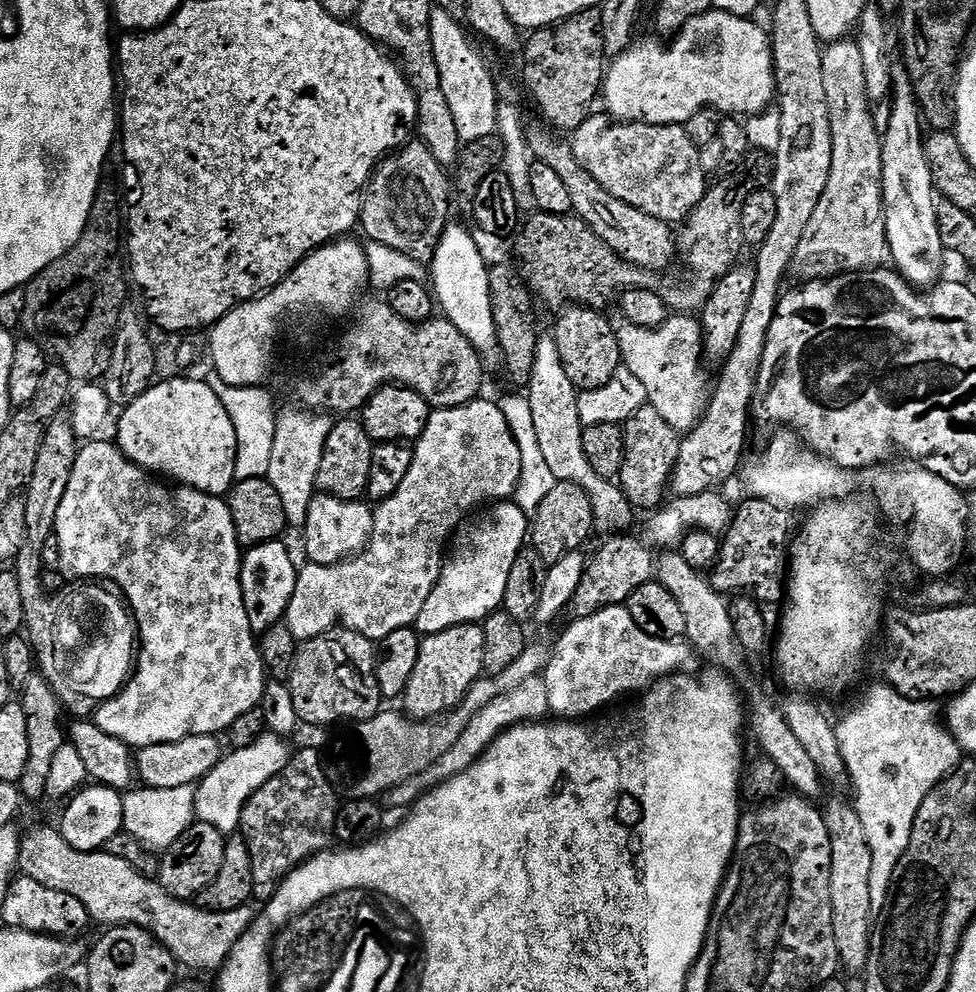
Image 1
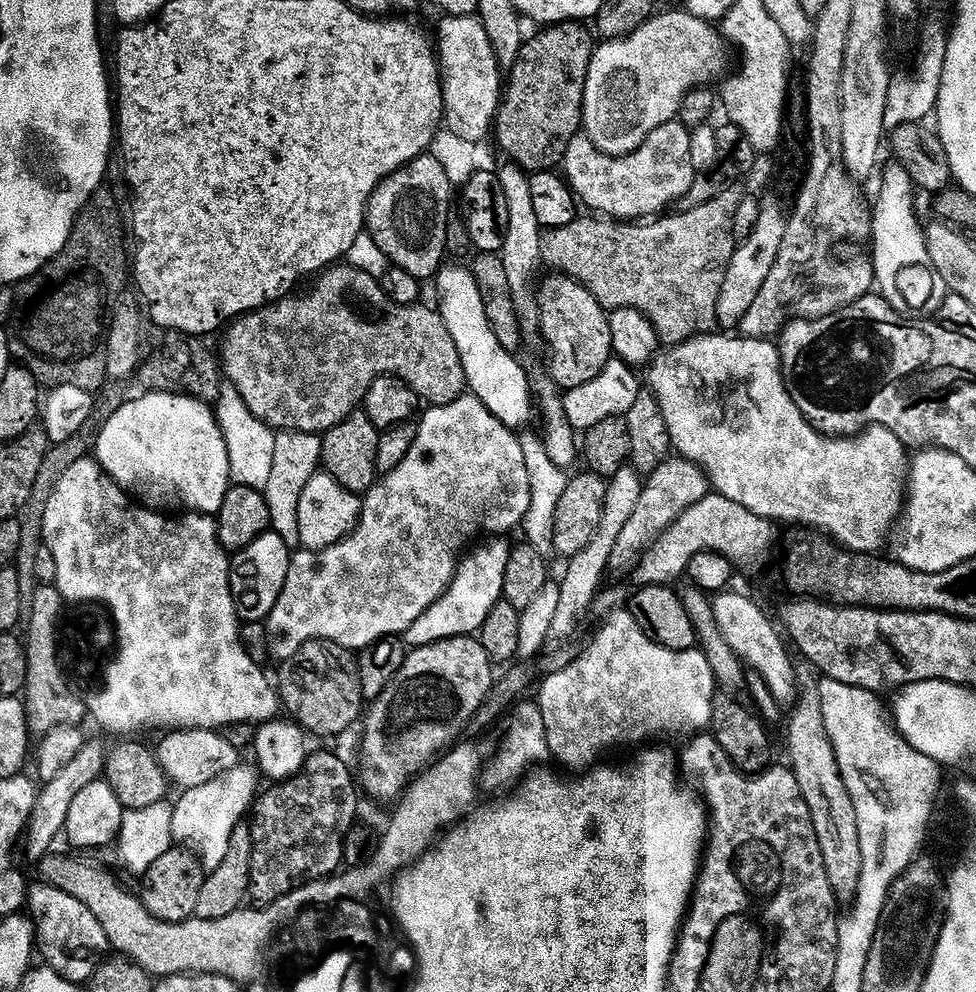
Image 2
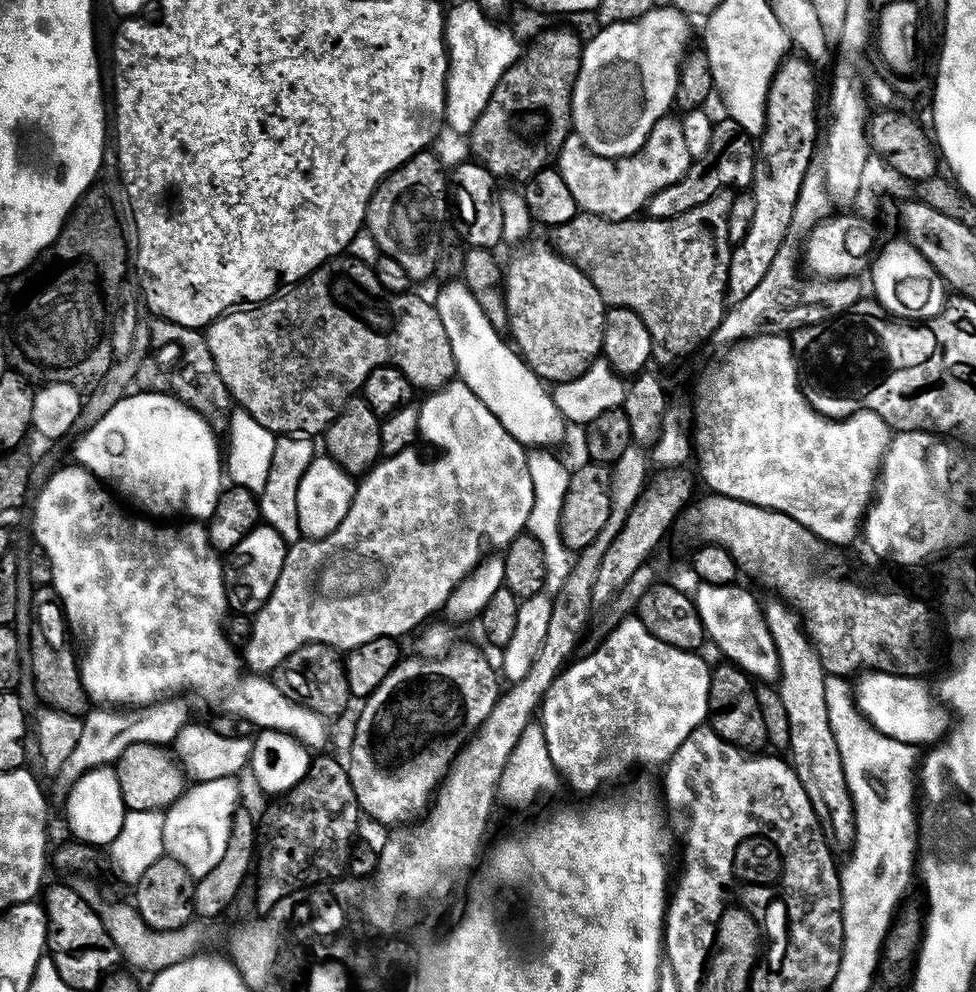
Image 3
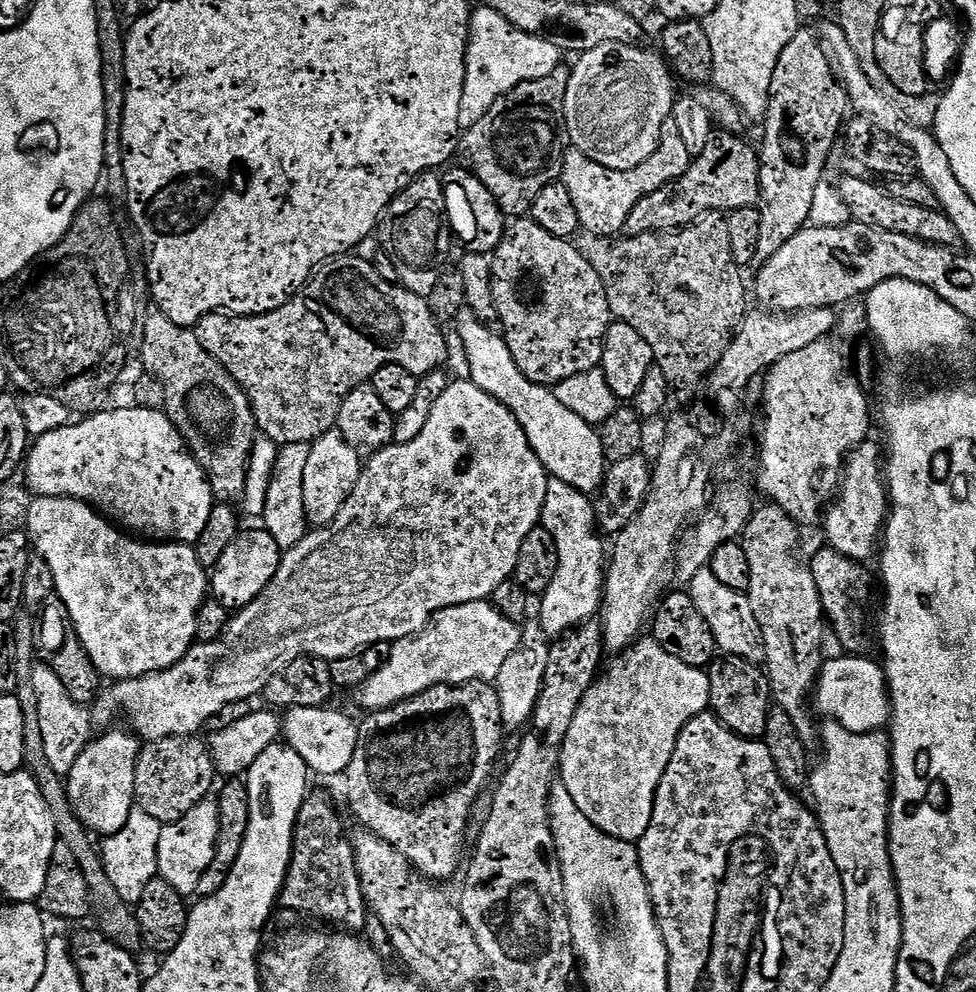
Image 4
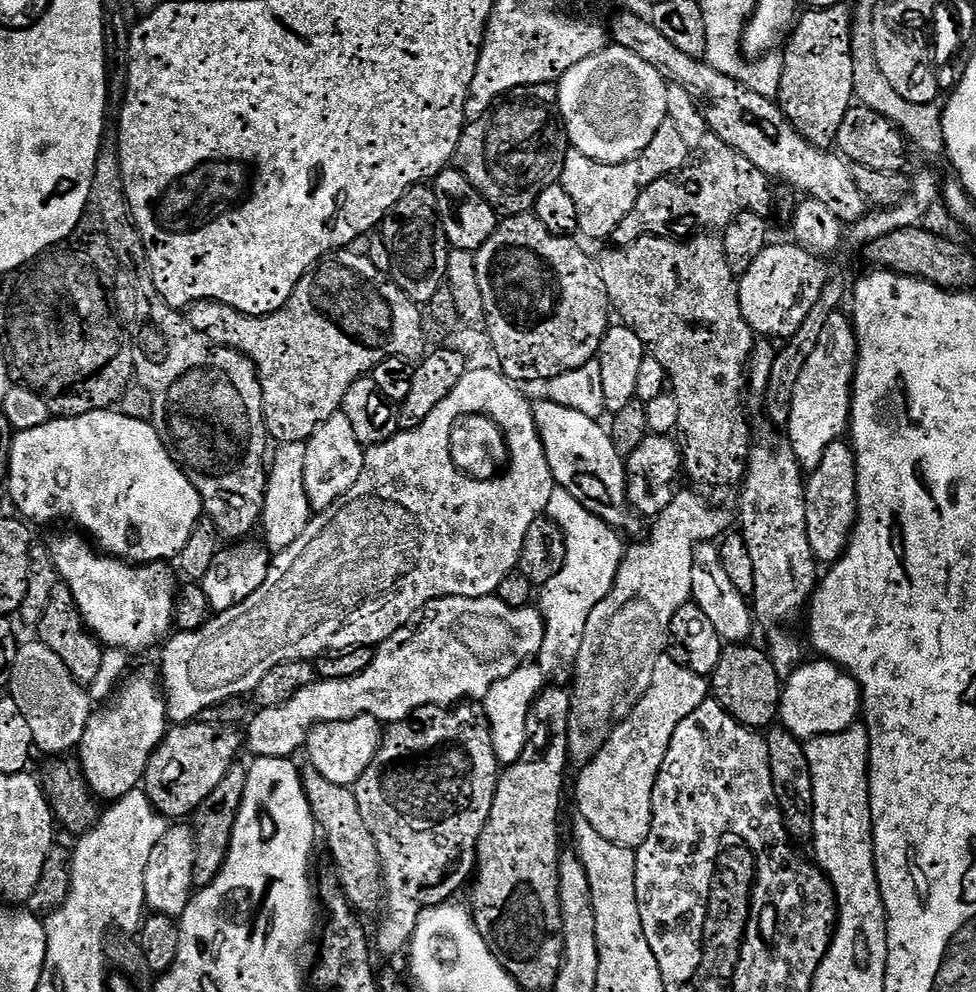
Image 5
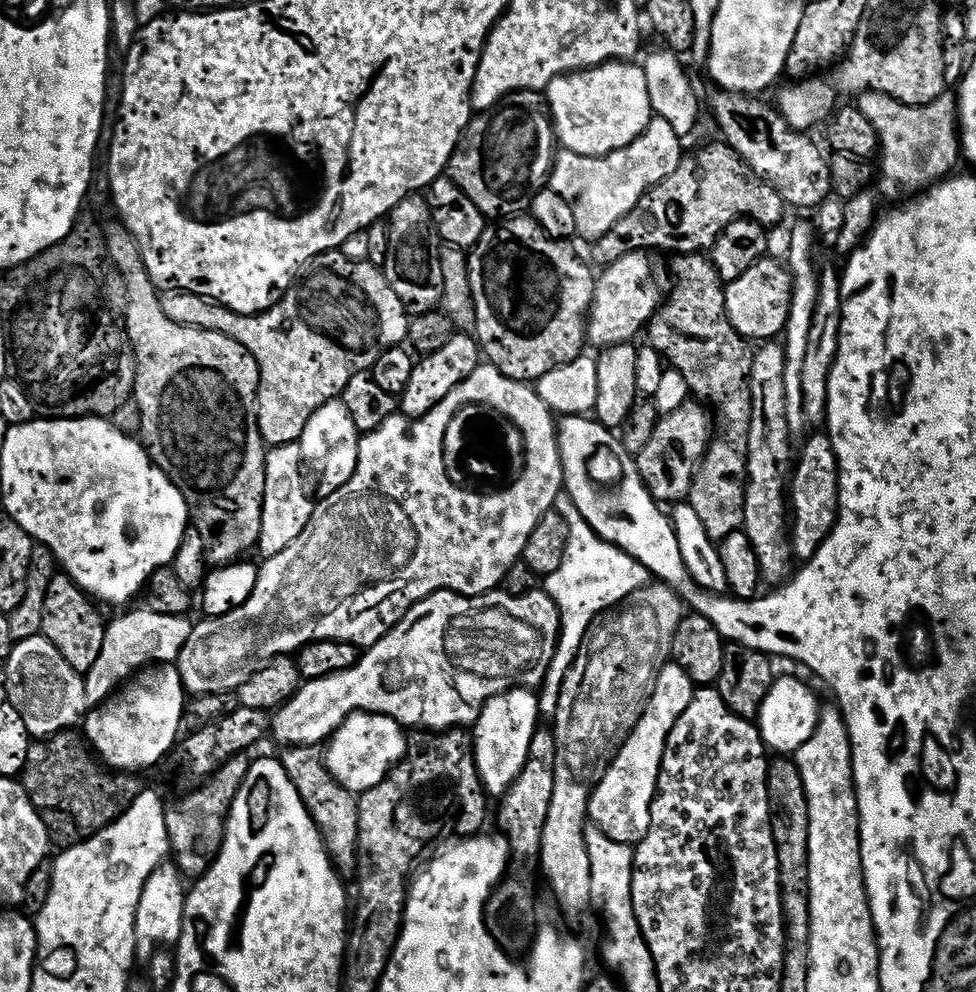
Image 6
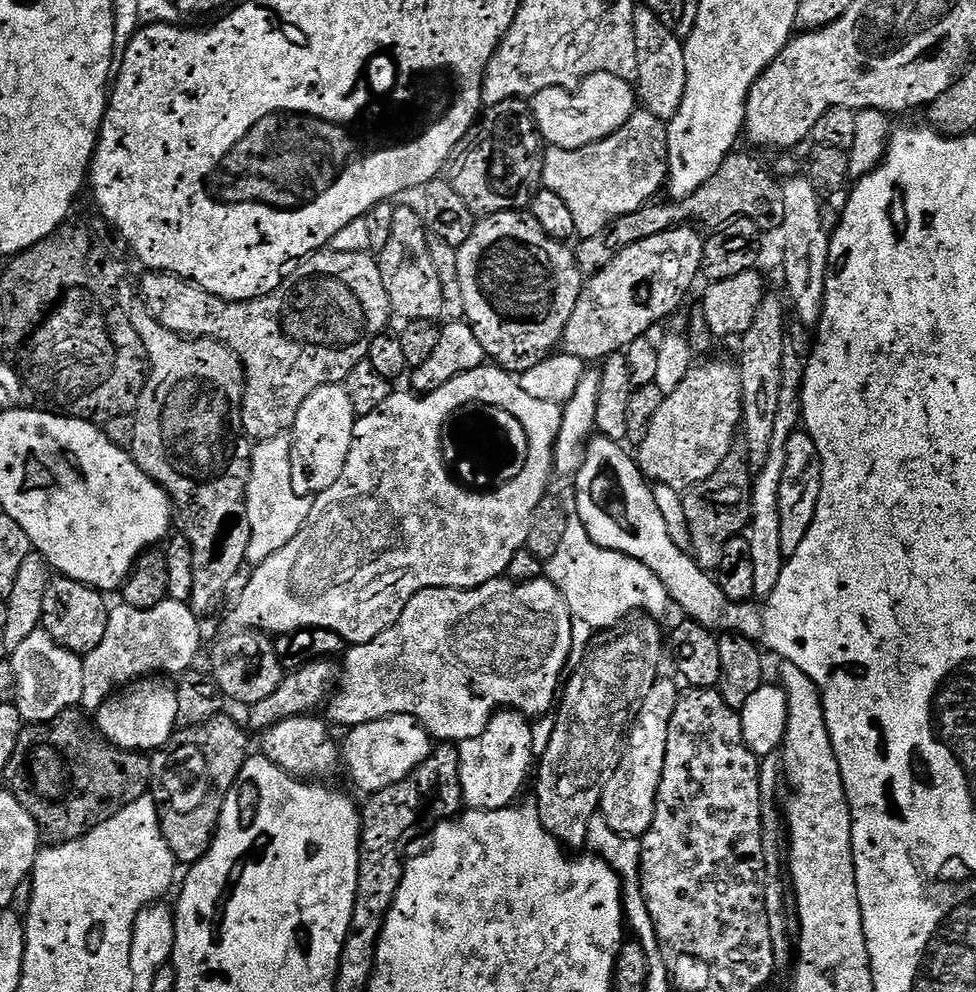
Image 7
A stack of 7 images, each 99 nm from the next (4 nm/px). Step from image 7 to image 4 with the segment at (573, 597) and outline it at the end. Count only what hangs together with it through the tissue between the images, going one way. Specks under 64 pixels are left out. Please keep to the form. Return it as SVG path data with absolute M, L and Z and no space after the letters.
M552 478L546 486L546 502L540 515L542 526L558 542L558 574L552 587L539 597L538 622L545 636L560 638L597 615L602 604L606 575L606 544L596 537L596 518L587 495L566 482Z

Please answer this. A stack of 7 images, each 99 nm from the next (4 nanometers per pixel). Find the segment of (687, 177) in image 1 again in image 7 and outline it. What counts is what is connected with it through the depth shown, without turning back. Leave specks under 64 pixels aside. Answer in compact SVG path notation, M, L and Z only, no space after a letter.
M638 110L626 126L590 146L578 150L549 147L544 154L543 187L566 202L580 238L594 238L618 218L655 201L652 199L667 180L667 123L643 110Z

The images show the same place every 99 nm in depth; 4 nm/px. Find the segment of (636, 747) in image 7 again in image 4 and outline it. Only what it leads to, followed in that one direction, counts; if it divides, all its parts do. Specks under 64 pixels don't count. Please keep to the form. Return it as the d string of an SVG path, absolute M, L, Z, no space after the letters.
M637 639L632 647L613 655L611 657L612 661L610 659L607 661L606 667L599 673L598 679L582 698L581 704L574 714L573 721L570 722L570 728L564 735L564 741L560 747L560 766L558 769L559 783L564 784L566 790L570 790L570 795L574 798L574 803L578 806L578 810L582 810L582 814L586 814L586 818L590 818L590 822L594 822L594 826L598 826L598 830L602 830L619 840L629 842L639 842L646 834L646 830L650 826L652 811L654 810L656 791L662 782L662 774L674 754L674 746L678 742L678 734L682 734L686 722L690 722L709 707L708 699L710 698L710 682L705 669L686 666L686 662L678 662L678 658L674 658L674 654L666 654L666 650L662 650L662 646L658 646L656 639L644 639Z

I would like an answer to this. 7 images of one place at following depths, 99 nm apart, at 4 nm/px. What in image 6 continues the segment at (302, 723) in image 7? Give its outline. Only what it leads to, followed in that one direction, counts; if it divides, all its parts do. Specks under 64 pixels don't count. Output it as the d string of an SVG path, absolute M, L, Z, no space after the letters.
M319 747L284 748L282 763L294 790L302 798L306 810L318 826L324 844L332 856L332 863L341 873L355 873L358 868L360 850L360 801L357 793L346 790L344 785L332 775L326 763L326 756Z

